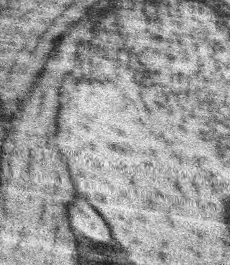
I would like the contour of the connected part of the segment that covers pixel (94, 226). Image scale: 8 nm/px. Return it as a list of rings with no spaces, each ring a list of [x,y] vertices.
[[[82,197],[74,199],[68,205],[68,219],[72,229],[82,233],[88,239],[108,243],[110,241],[110,227],[102,221],[102,217],[96,213],[94,207],[90,207]]]

